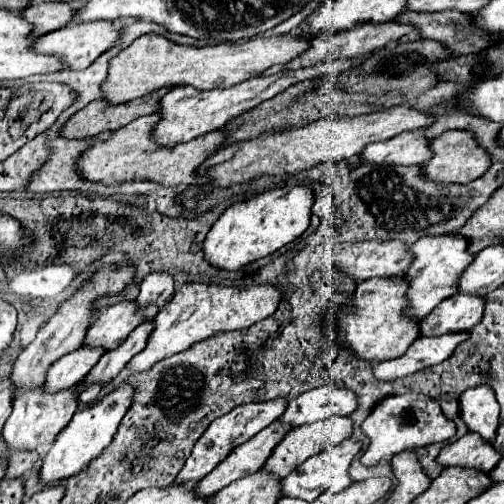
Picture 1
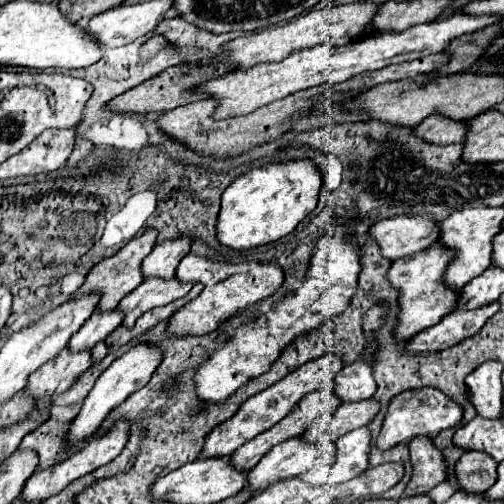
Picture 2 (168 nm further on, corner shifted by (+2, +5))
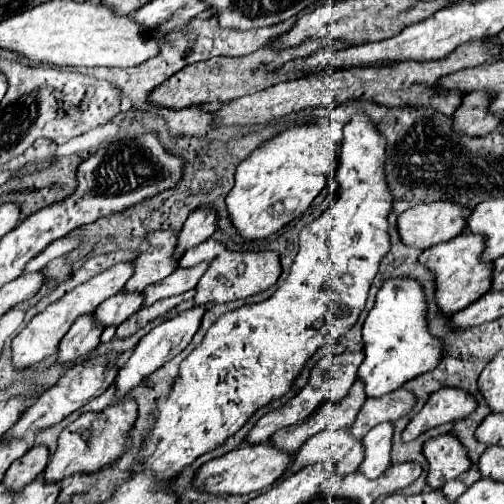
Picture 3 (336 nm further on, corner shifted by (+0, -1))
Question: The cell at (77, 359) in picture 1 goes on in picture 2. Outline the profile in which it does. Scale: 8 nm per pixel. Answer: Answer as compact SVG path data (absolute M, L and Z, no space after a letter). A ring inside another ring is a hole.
M118 308L110 312L94 312L82 324L82 328L72 336L72 340L68 342L68 348L72 348L72 352L94 348L94 344L104 340L114 328L118 328L122 320L124 320L124 314L118 312Z

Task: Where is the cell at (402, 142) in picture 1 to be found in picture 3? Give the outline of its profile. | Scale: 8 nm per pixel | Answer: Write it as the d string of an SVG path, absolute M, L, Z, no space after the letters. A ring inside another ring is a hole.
M470 92L450 116L454 132L462 136L486 136L500 128L500 118L488 114L490 92Z

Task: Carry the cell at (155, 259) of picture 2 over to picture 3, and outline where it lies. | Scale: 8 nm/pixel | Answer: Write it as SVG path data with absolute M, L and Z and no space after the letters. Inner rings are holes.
M198 208L196 212L192 212L184 228L178 232L178 258L182 258L186 250L210 238L214 230L216 230L216 214L210 208Z

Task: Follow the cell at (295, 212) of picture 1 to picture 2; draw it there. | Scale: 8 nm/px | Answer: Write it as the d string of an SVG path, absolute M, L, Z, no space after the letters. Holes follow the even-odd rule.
M284 160L240 174L222 194L218 240L234 250L248 250L290 234L318 202L322 174L312 160Z

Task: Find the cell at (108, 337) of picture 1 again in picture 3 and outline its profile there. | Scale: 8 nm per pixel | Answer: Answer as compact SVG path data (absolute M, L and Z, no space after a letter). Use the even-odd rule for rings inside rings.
M198 264L194 268L180 268L178 266L178 270L174 270L174 274L170 274L168 278L164 278L158 284L150 284L142 292L144 306L152 306L154 302L158 302L162 298L170 298L170 296L178 296L188 290L194 290L204 272L206 272L206 264Z

